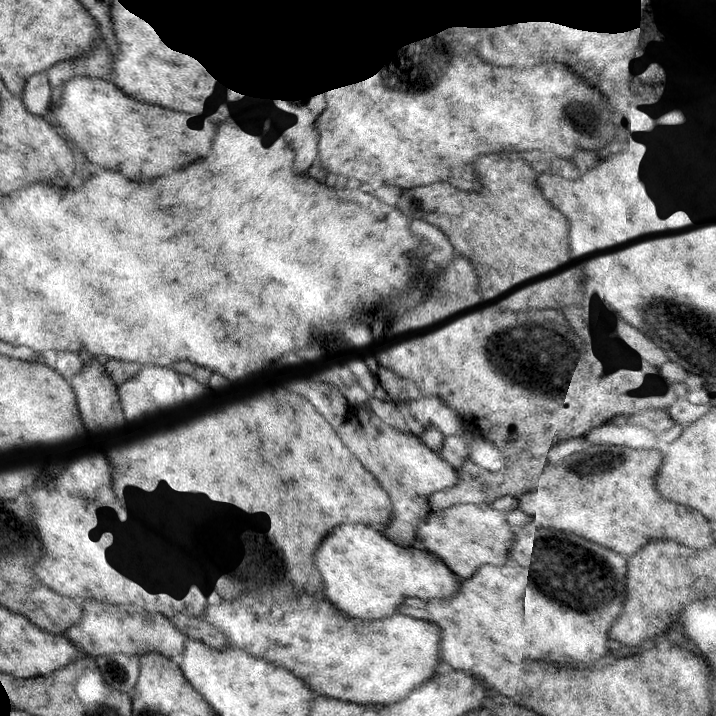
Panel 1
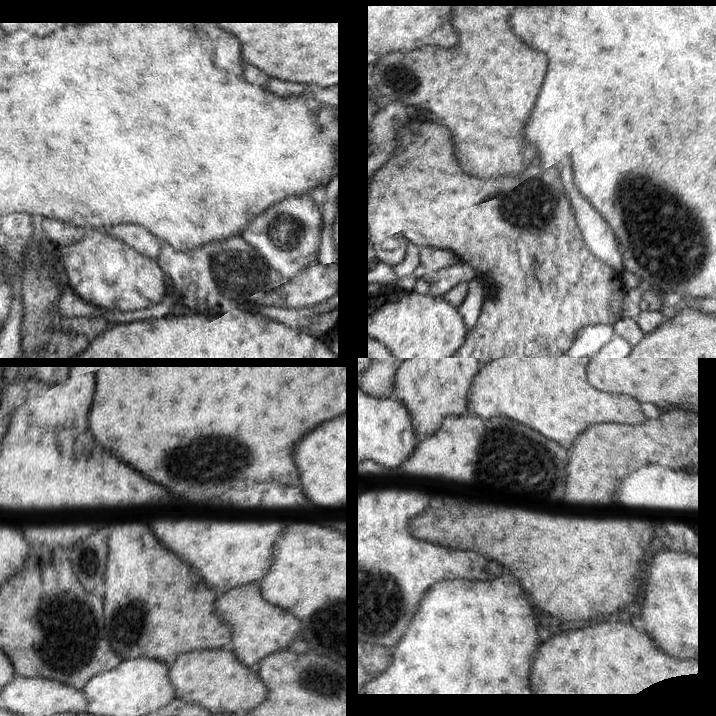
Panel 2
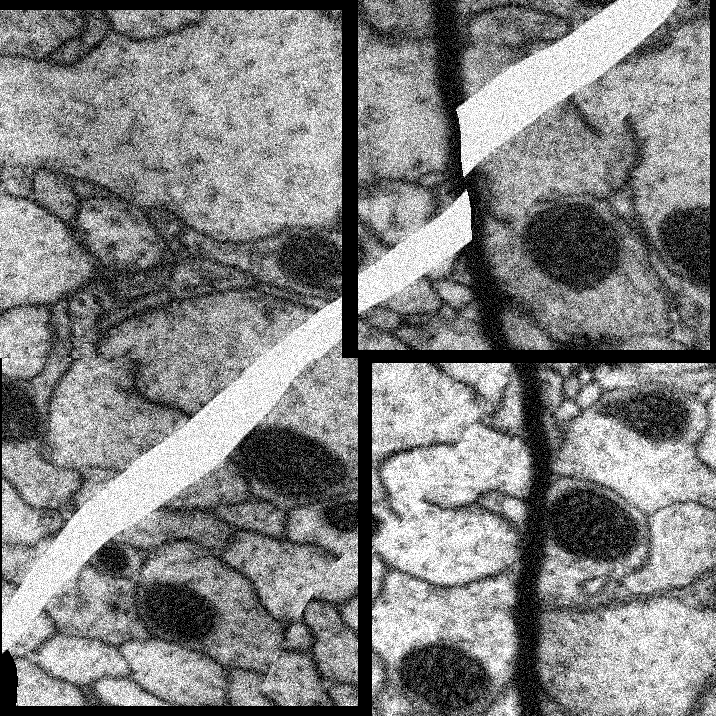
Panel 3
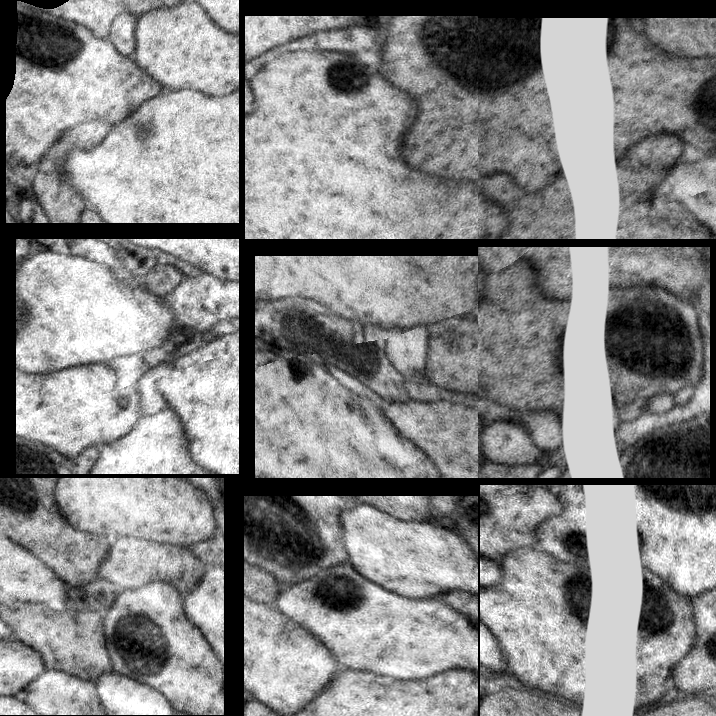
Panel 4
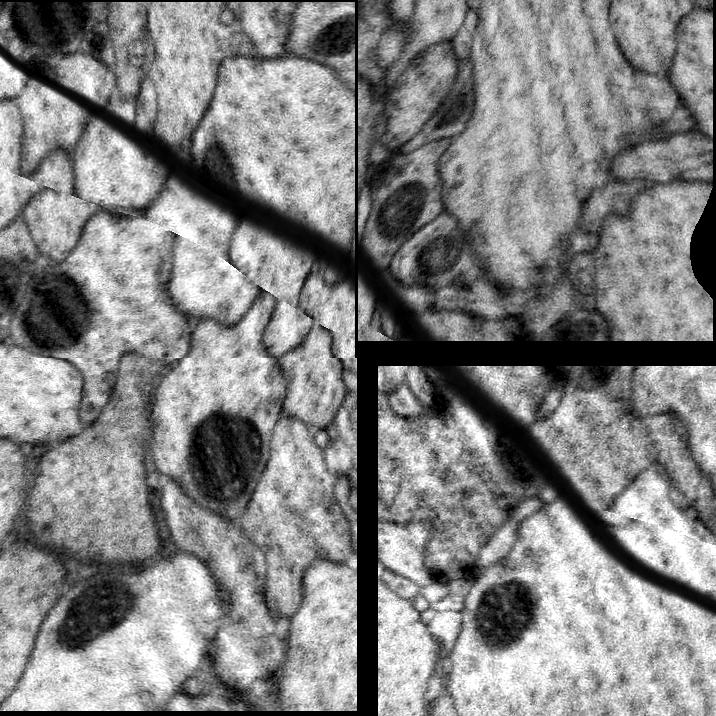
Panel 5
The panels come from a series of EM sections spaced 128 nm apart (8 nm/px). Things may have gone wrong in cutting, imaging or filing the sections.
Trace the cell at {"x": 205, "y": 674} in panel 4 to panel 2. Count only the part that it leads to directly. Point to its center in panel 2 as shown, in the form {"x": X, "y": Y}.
{"x": 148, "y": 605}

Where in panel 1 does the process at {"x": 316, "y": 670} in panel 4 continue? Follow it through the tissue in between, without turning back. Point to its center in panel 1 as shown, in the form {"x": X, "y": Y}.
{"x": 256, "y": 702}

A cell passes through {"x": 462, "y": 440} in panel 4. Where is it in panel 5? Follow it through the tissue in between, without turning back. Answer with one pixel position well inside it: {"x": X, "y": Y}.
{"x": 346, "y": 323}

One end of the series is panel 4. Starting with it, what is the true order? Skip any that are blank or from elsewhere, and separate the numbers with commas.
4, 3, 1, 2, 5

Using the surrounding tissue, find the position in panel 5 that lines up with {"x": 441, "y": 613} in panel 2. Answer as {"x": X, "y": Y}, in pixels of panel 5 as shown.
{"x": 47, "y": 383}

